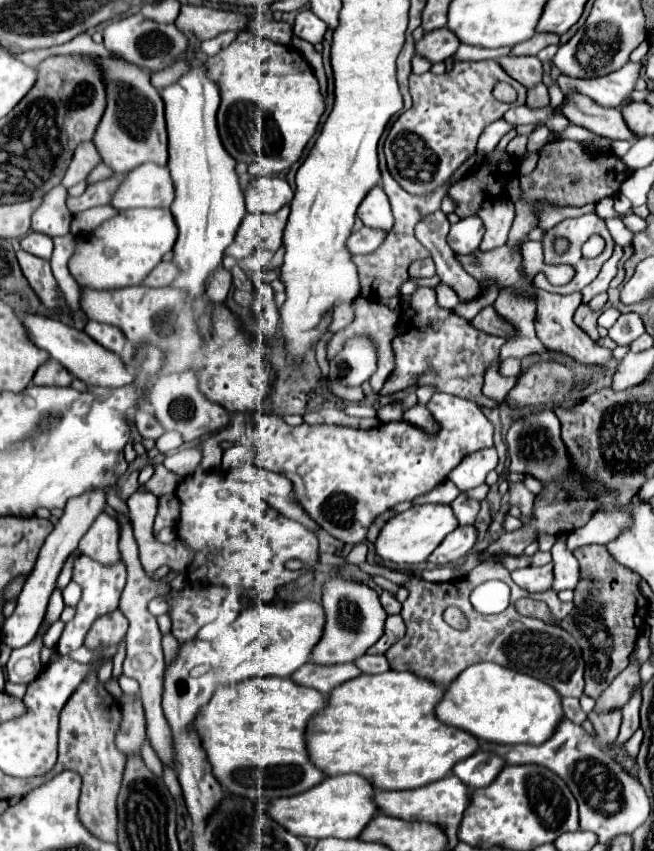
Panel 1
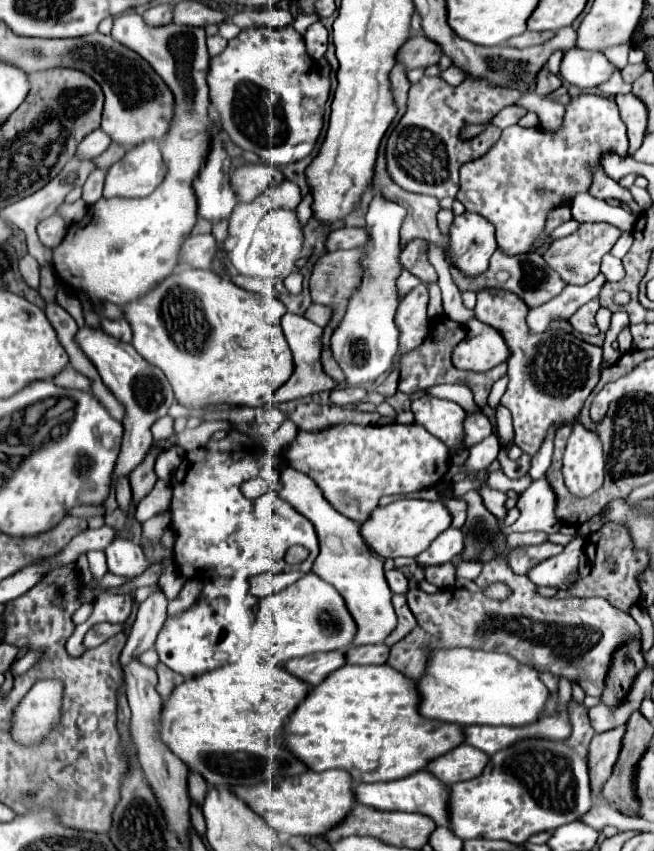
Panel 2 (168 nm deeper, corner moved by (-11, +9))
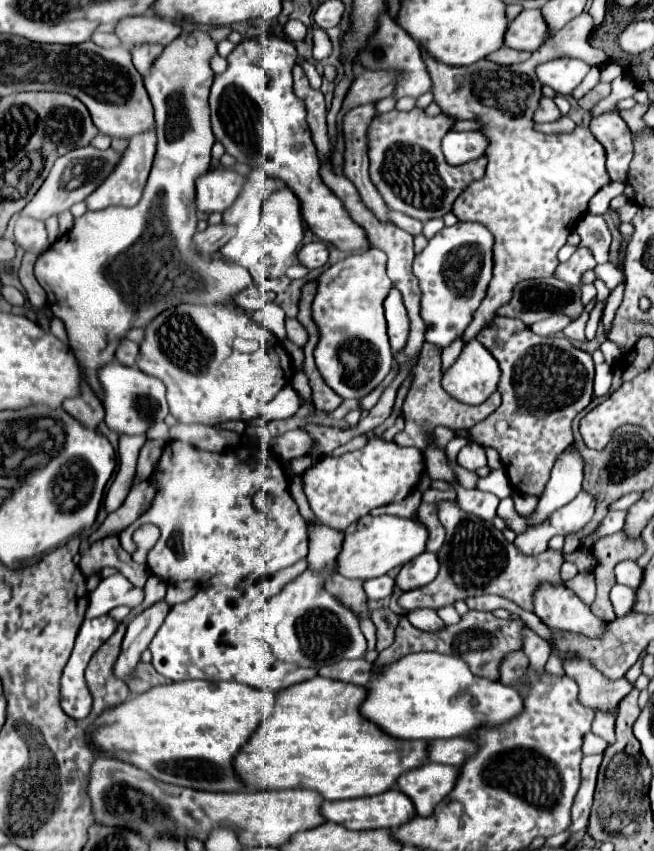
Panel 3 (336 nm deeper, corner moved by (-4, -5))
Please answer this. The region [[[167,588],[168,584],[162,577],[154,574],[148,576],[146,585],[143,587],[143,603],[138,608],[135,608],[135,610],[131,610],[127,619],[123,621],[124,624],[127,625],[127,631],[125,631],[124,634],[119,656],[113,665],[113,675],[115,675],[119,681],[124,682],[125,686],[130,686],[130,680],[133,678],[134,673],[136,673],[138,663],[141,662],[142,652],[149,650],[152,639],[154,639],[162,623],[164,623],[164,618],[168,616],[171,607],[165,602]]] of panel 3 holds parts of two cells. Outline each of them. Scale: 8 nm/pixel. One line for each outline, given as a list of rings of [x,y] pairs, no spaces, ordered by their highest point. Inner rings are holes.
[[[151,574],[148,576],[148,580],[146,582],[144,590],[144,599],[141,606],[135,608],[135,610],[131,610],[131,613],[127,616],[123,622],[125,625],[128,625],[131,619],[136,618],[140,612],[143,612],[145,609],[152,607],[153,604],[159,603],[159,601],[165,601],[166,593],[167,593],[168,584],[162,577],[158,575]]]
[[[159,601],[140,612],[127,625],[121,651],[113,665],[113,675],[124,682],[125,686],[130,686],[130,680],[141,662],[142,652],[149,650],[149,645],[164,623],[164,618],[168,616],[170,608],[165,601]]]

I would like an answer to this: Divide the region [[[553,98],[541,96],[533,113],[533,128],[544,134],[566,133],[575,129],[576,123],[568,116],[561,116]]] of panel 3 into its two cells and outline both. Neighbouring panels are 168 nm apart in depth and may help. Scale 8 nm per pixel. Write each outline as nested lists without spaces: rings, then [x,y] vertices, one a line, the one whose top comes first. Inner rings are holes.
[[[541,96],[539,106],[537,106],[535,112],[533,113],[533,122],[557,122],[559,117],[561,117],[560,112],[561,111],[559,111],[557,105],[554,103],[553,98]]]
[[[561,116],[557,122],[546,122],[533,124],[535,131],[539,131],[544,134],[554,134],[554,133],[566,133],[572,132],[575,129],[576,123],[573,119],[568,116]]]

